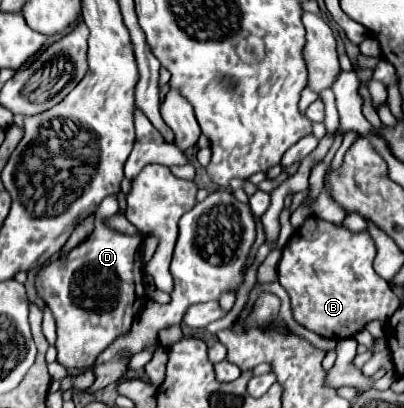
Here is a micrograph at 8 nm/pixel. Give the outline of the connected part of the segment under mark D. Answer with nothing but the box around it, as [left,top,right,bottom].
[37,217,145,369]

